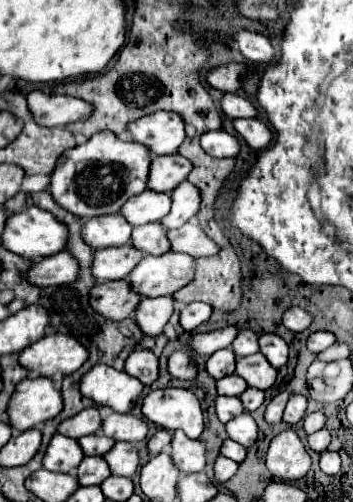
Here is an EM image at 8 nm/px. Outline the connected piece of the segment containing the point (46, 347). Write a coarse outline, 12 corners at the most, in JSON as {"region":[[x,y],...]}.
{"region":[[53,333],[21,351],[37,375],[69,375],[89,359],[73,335]]}

